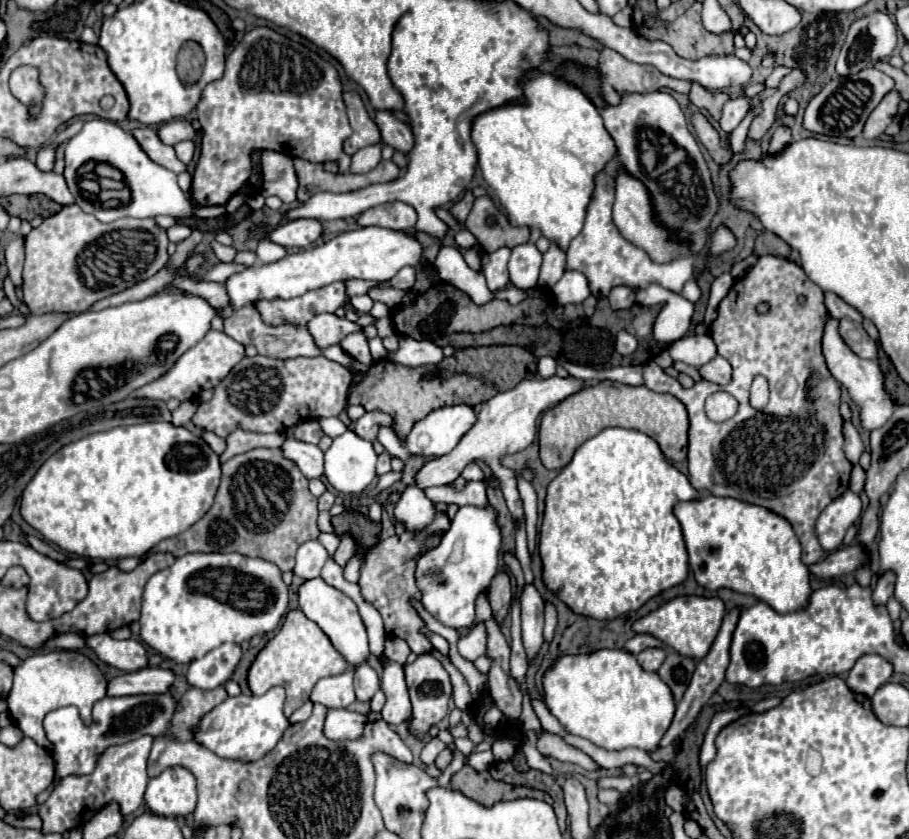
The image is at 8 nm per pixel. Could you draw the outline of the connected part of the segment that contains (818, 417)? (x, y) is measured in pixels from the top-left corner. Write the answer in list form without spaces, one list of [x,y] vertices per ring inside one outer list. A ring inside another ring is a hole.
[[[763,255],[763,257],[759,257],[757,265],[755,265],[743,279],[737,279],[737,281],[735,281],[735,285],[731,287],[729,295],[721,301],[721,305],[719,305],[719,315],[717,315],[717,319],[713,321],[711,331],[709,331],[709,335],[715,339],[715,345],[717,345],[719,355],[723,355],[723,357],[731,363],[731,367],[733,367],[733,381],[731,381],[729,385],[723,385],[723,387],[721,387],[721,385],[715,385],[715,383],[695,383],[693,387],[685,389],[685,387],[679,385],[677,379],[673,379],[673,377],[669,377],[667,373],[663,373],[663,369],[661,369],[657,363],[649,361],[649,363],[643,365],[643,377],[645,377],[645,385],[647,385],[649,389],[653,389],[653,391],[657,391],[657,393],[673,393],[673,395],[689,409],[691,429],[689,429],[689,457],[687,457],[687,459],[689,459],[689,481],[691,481],[691,485],[693,485],[695,489],[699,489],[699,491],[701,491],[701,489],[703,489],[703,491],[709,491],[711,495],[743,499],[743,501],[747,501],[747,503],[755,503],[755,505],[767,507],[769,511],[773,511],[773,513],[785,517],[785,519],[791,523],[791,527],[795,529],[795,533],[797,533],[797,537],[799,537],[799,541],[801,541],[801,547],[803,547],[803,557],[801,557],[801,561],[803,561],[805,565],[813,565],[813,563],[817,563],[817,561],[825,555],[825,551],[821,549],[821,545],[819,545],[819,541],[817,541],[817,537],[815,537],[815,521],[817,521],[817,517],[821,515],[821,511],[823,511],[833,499],[837,499],[841,493],[845,493],[845,489],[849,487],[849,473],[851,473],[851,463],[847,461],[847,457],[845,457],[845,453],[843,453],[843,435],[841,435],[843,419],[841,419],[841,415],[839,415],[841,389],[839,389],[839,383],[831,377],[831,373],[829,373],[829,369],[827,369],[827,365],[825,365],[823,353],[821,353],[821,339],[823,339],[825,323],[827,323],[827,307],[825,307],[825,301],[823,301],[823,291],[805,275],[805,271],[803,271],[799,265],[795,265],[791,259],[783,259],[783,257],[775,257],[775,255]],[[799,295],[805,295],[805,303],[799,303]],[[761,301],[767,301],[767,303],[771,305],[769,313],[765,313],[765,315],[761,315],[761,313],[755,311],[757,303],[761,303]],[[755,375],[763,375],[763,377],[769,381],[769,391],[771,391],[769,403],[767,403],[761,411],[757,411],[757,409],[753,409],[753,407],[749,405],[749,387],[751,387],[751,379],[753,379]],[[721,389],[727,391],[727,393],[731,393],[731,395],[739,401],[739,411],[737,411],[737,415],[731,417],[729,421],[713,423],[713,421],[707,419],[707,415],[705,415],[705,411],[703,411],[703,403],[705,403],[709,391],[721,391]]]

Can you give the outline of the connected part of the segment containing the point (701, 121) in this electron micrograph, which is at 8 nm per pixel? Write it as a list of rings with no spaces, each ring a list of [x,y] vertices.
[[[695,111],[691,121],[693,121],[693,127],[695,127],[697,139],[705,145],[705,149],[709,151],[709,155],[713,157],[713,161],[719,163],[719,165],[727,163],[729,157],[731,157],[731,151],[721,149],[721,145],[719,145],[719,131],[707,121],[707,117],[701,111]]]

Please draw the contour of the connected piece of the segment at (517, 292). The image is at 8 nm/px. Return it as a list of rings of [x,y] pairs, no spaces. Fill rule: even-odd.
[[[507,287],[507,289],[495,291],[493,297],[497,297],[497,299],[507,299],[509,303],[519,303],[519,301],[523,301],[523,299],[527,297],[527,293],[521,291],[521,289],[515,289],[515,287]]]

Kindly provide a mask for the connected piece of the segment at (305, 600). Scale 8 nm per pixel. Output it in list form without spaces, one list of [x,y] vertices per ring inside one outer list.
[[[311,579],[305,581],[299,589],[299,607],[301,611],[315,621],[323,633],[331,639],[331,643],[335,645],[335,649],[345,657],[347,665],[351,665],[353,669],[357,669],[359,665],[367,663],[369,659],[369,645],[367,645],[367,631],[365,625],[357,613],[357,605],[343,593],[339,593],[337,589],[333,589],[331,585],[327,585],[323,579]]]

